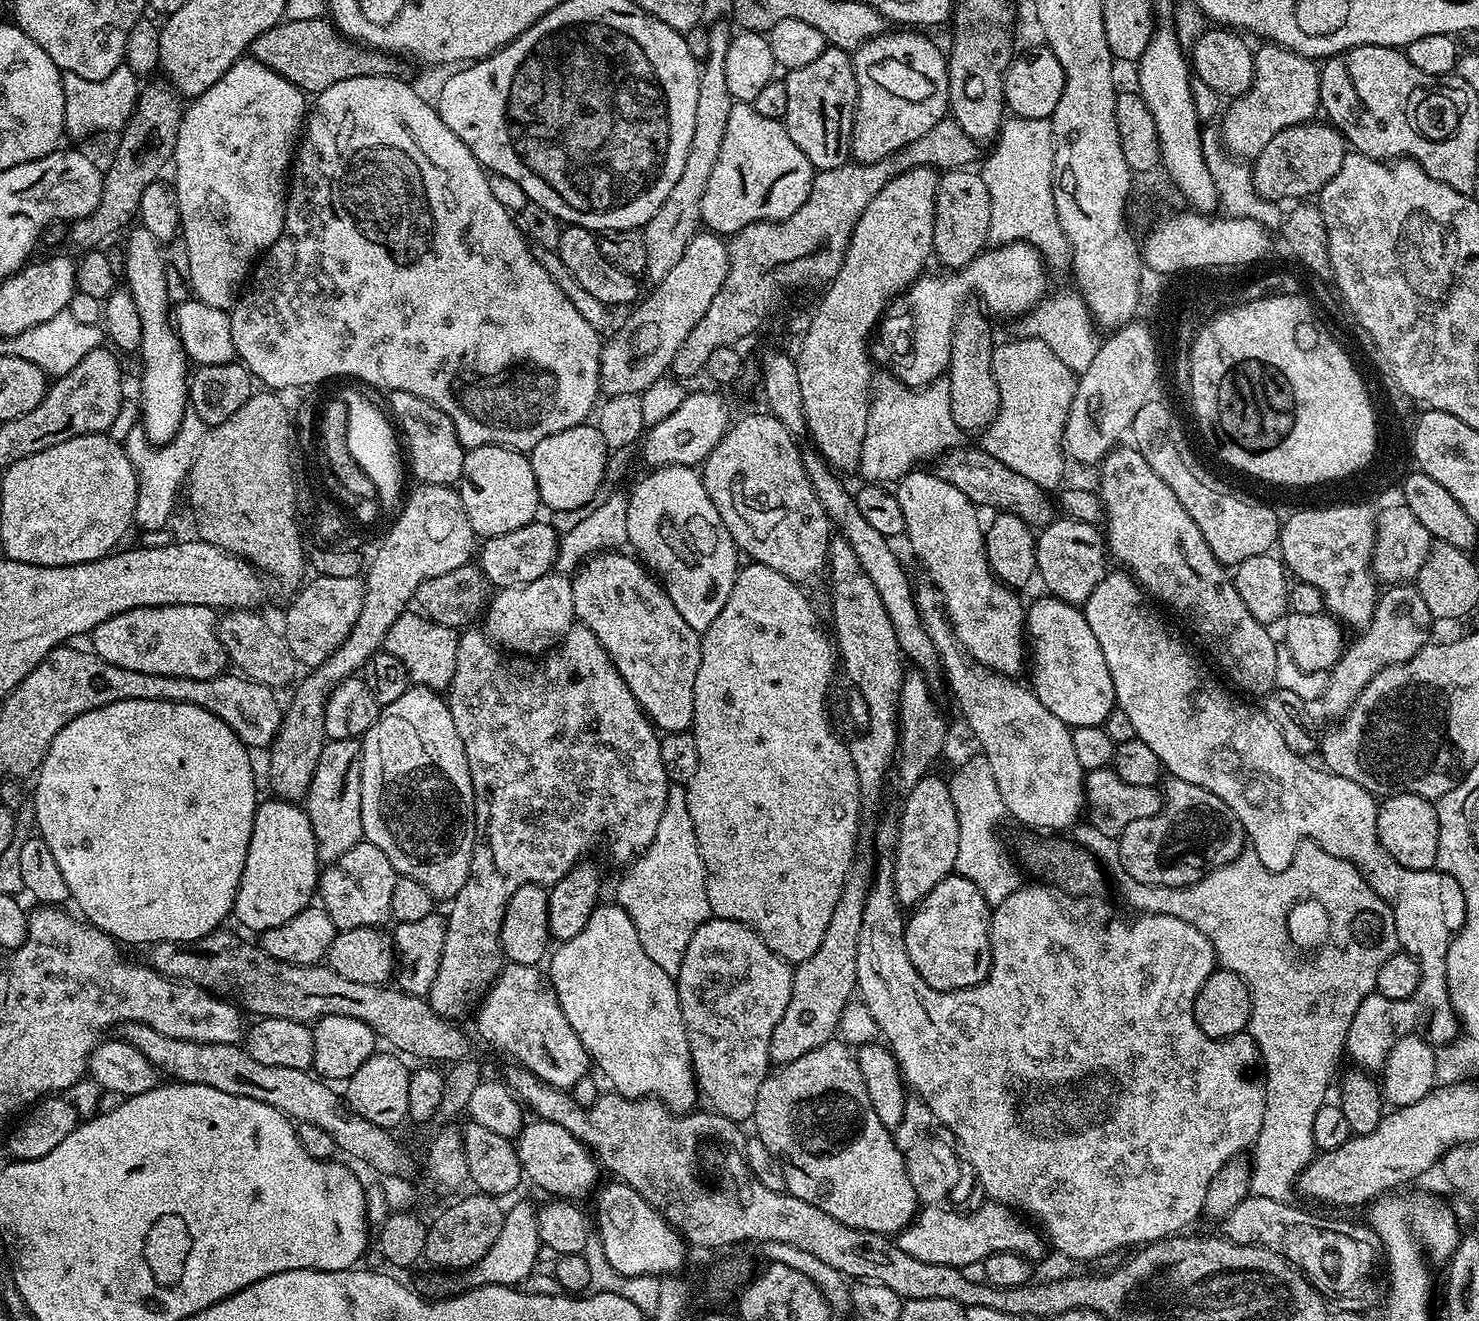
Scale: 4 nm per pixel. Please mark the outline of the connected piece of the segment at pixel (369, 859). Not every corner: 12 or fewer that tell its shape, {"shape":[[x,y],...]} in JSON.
{"shape":[[361,842],[321,871],[338,930],[387,925],[397,875]]}

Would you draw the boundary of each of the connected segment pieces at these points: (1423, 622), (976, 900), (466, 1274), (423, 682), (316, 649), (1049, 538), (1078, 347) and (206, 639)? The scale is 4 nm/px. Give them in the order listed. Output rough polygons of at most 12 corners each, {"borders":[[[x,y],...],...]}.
{"borders":[[[1411,583],[1377,595],[1360,638],[1327,673],[1320,708],[1344,717],[1378,673],[1430,643]],[[955,874],[911,909],[904,945],[931,988],[992,969],[990,905]],[[520,1200],[474,1266],[436,1270],[433,1297],[520,1286],[542,1253],[537,1209]],[[405,610],[383,651],[422,688],[447,689],[457,629]],[[313,575],[282,635],[314,669],[346,642],[364,602],[360,576]],[[1057,518],[1036,536],[1038,580],[1083,606],[1109,571],[1095,524]],[[1079,291],[1019,317],[1019,335],[1046,342],[1072,372],[1102,340]],[[135,608],[90,633],[122,670],[214,678],[218,612]]]}

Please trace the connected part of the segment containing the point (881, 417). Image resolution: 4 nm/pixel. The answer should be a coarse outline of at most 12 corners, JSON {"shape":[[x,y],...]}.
{"shape":[[887,378],[859,475],[895,482],[961,447],[947,379]]}

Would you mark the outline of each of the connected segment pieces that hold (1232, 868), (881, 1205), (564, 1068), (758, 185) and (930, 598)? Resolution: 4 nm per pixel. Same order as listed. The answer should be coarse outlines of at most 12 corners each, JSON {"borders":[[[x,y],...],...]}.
{"borders":[[[1311,842],[1185,888],[1117,871],[1202,930],[1252,995],[1266,1114],[1250,1193],[1318,1149],[1350,1022],[1398,950],[1392,907]],[[839,1038],[777,1067],[751,1123],[788,1195],[898,1234],[916,1197]],[[505,963],[476,1028],[570,1090],[588,1052],[539,967]],[[733,103],[703,227],[790,218],[813,175],[781,121]],[[935,584],[920,621],[1005,813],[1074,827],[1086,773],[1031,687],[976,663]]]}

